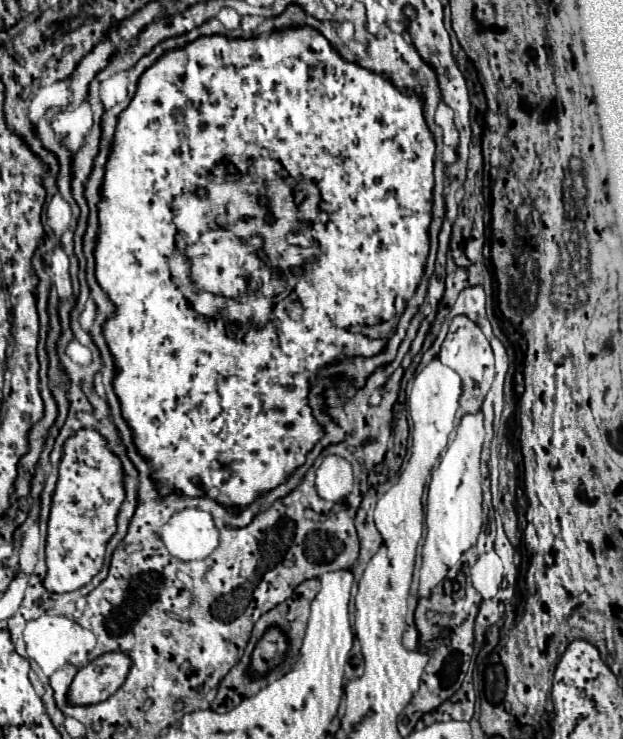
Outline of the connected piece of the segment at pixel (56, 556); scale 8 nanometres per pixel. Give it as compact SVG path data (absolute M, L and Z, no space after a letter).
M78 430L72 438L66 440L64 456L60 462L60 476L58 486L52 496L52 510L50 510L50 522L48 522L48 540L46 540L46 564L48 574L44 580L46 590L50 592L70 592L86 586L104 564L106 544L116 532L116 516L120 510L120 504L126 498L124 490L124 470L120 458L108 448L106 438L96 430Z

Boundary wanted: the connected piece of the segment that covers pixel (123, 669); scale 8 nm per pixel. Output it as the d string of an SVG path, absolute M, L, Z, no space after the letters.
M108 652L80 668L68 690L70 706L88 706L106 700L122 686L130 672L130 664L126 654Z

